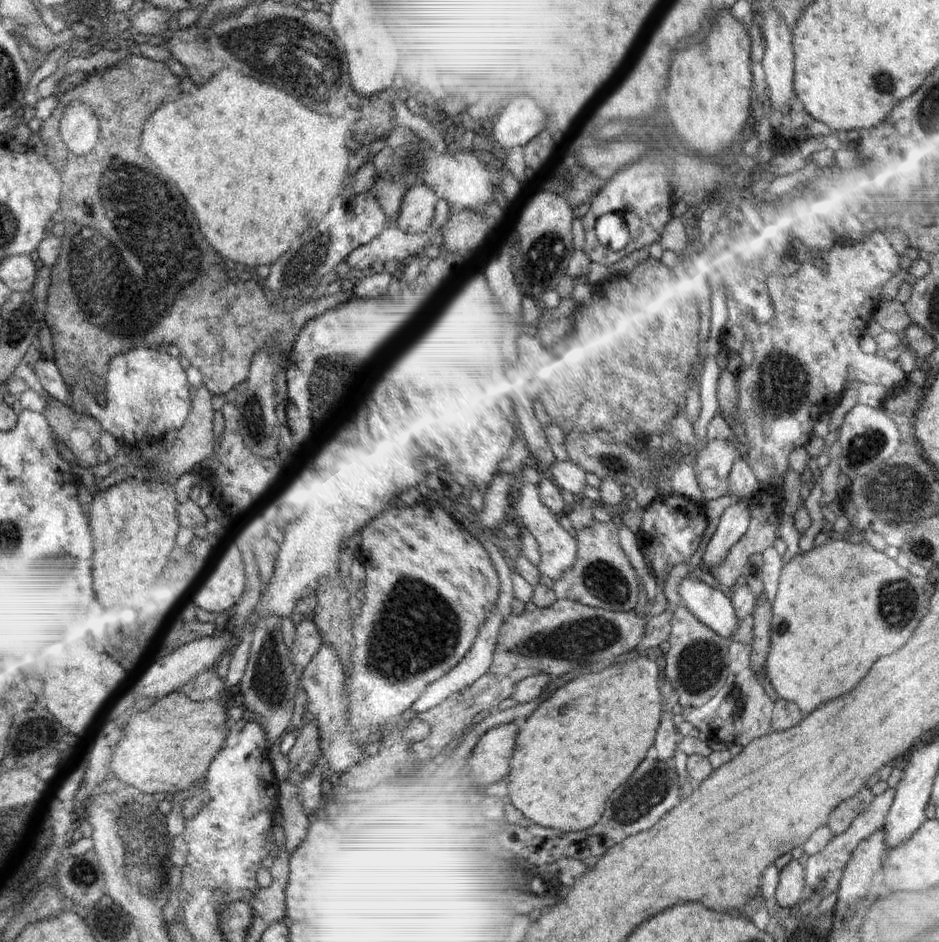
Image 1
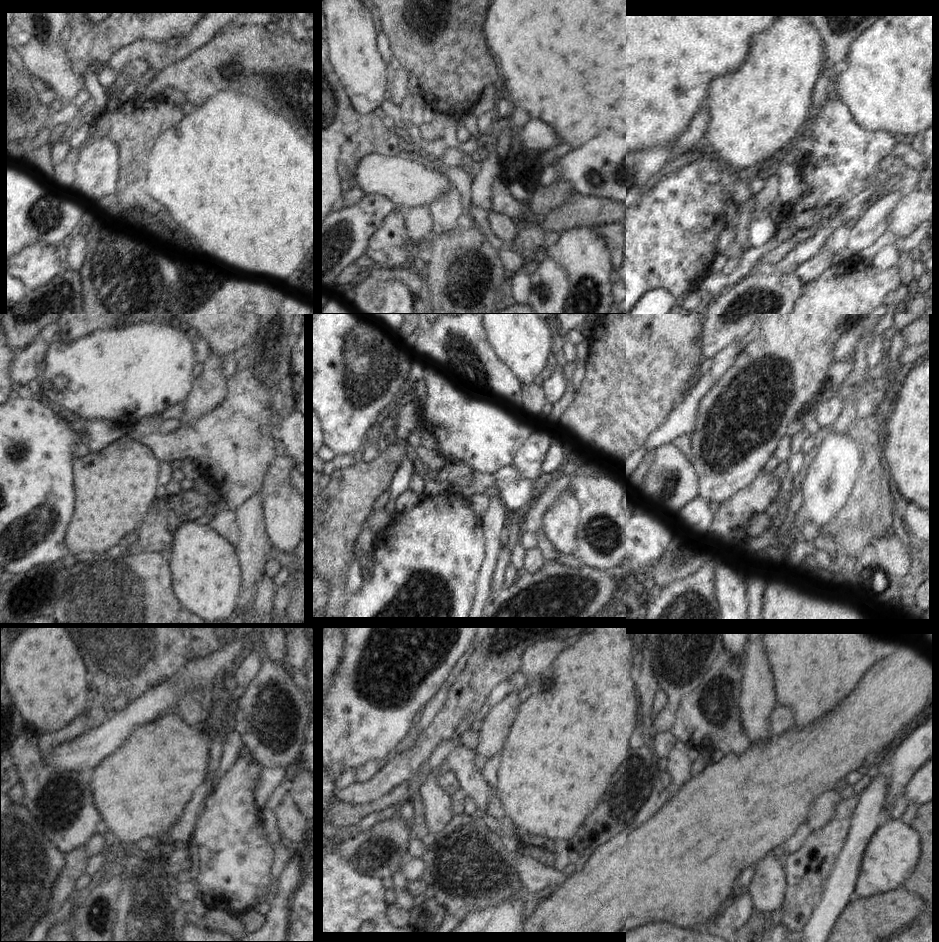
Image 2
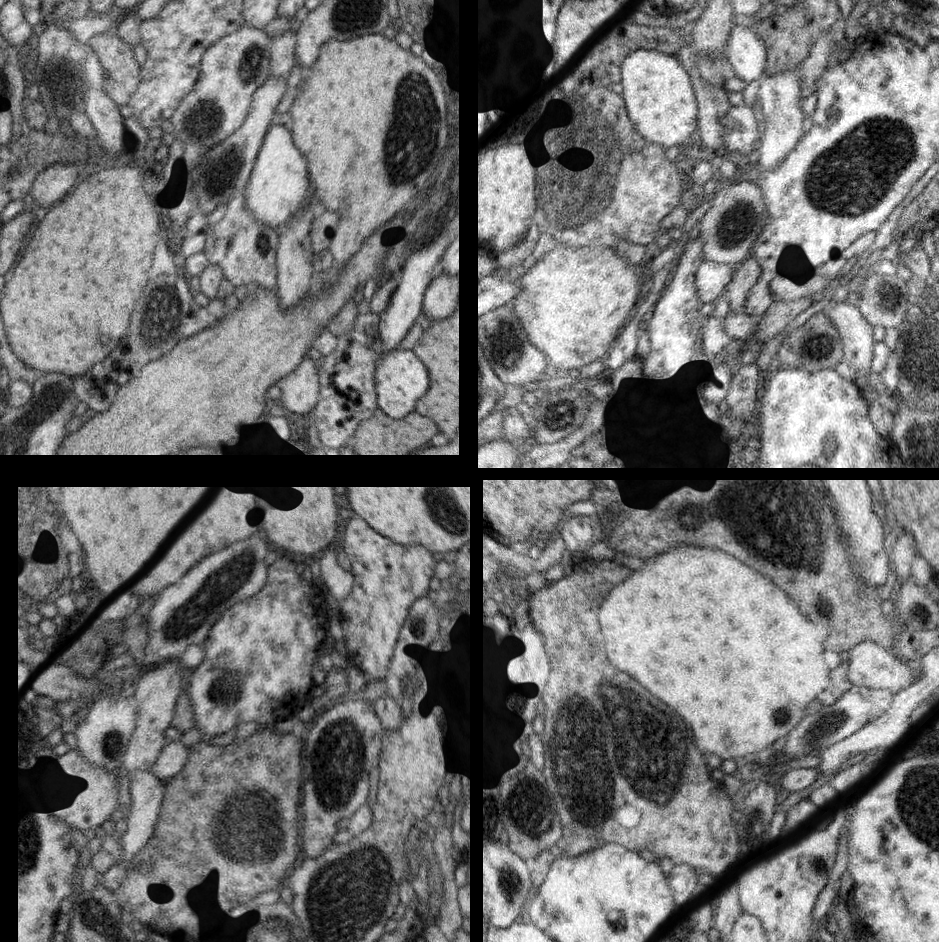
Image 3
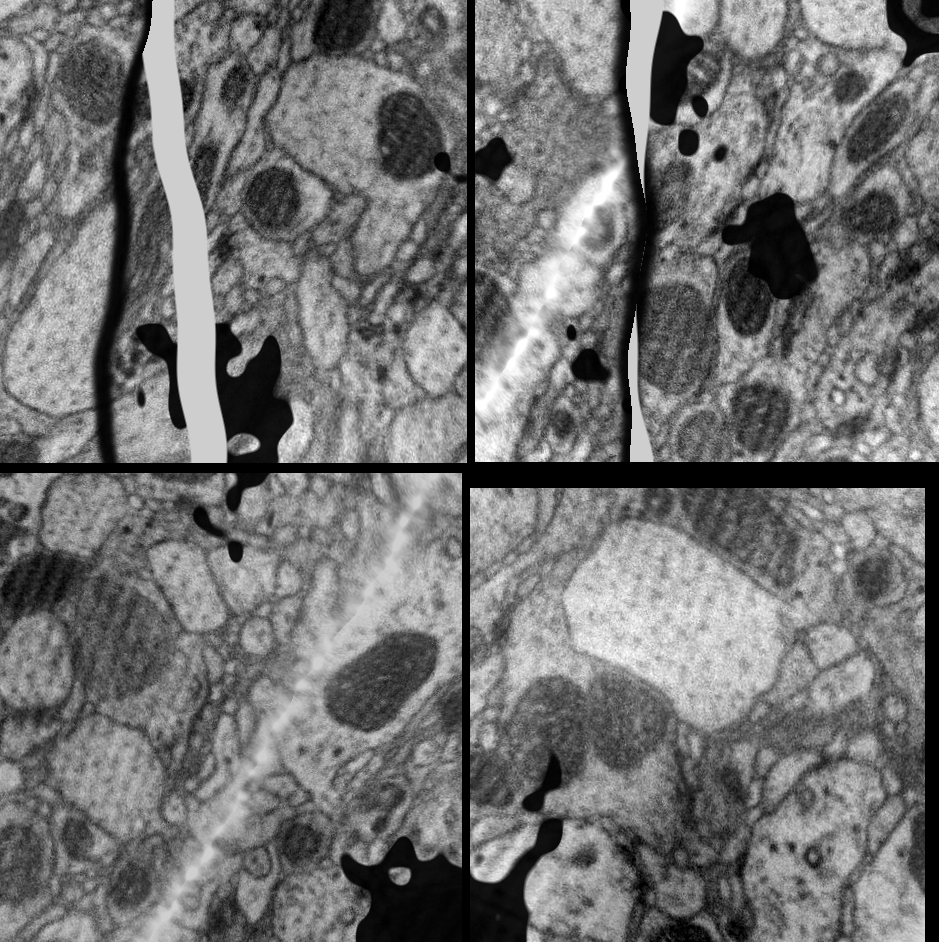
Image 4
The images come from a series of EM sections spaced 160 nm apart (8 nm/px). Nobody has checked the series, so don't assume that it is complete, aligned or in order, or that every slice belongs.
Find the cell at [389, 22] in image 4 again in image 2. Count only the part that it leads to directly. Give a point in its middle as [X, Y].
[827, 487]

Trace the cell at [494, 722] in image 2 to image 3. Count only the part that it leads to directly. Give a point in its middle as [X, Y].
[14, 233]

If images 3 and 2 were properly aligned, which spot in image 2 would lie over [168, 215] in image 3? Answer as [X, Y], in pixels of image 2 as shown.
[647, 687]

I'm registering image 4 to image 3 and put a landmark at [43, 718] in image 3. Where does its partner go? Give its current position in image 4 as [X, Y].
[510, 219]

